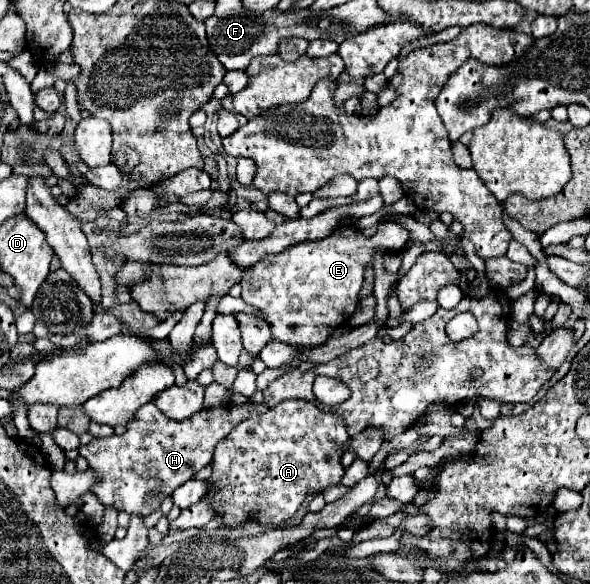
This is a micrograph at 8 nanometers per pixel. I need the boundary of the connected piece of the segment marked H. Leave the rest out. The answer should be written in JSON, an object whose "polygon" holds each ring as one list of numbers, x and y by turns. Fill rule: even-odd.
{"polygon":[[149,402,135,412,135,418,127,424,123,436,93,438,89,444,79,448,85,456,89,468,99,476,97,486,91,492,99,498,105,508,115,508,117,512,127,512,129,516,149,516,161,508,161,502,171,496,175,488,193,478,193,474,211,462,213,450,219,440,223,440,239,422,253,418,267,410,265,404,245,402,241,406,225,404,221,408,201,410,193,418,175,422,159,412,159,408]]}

